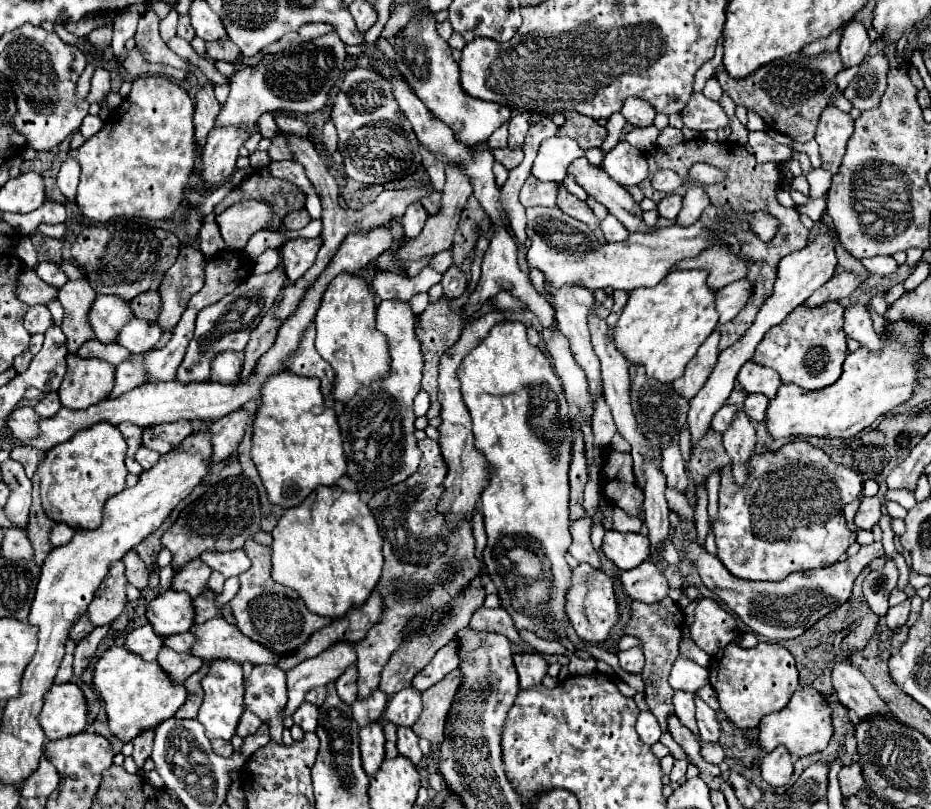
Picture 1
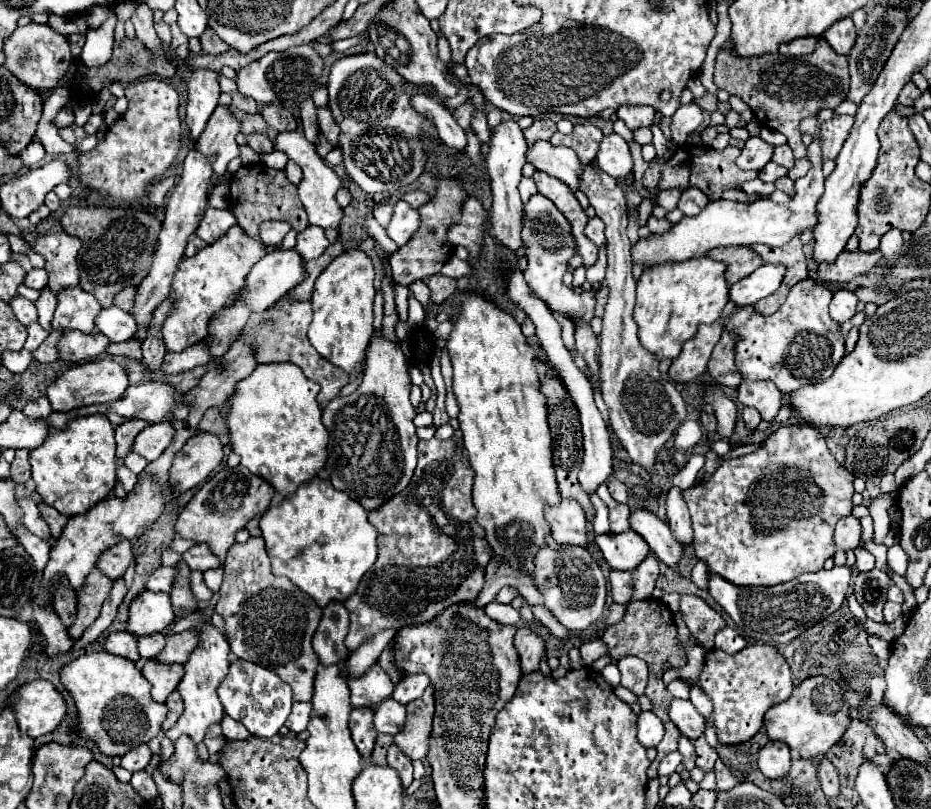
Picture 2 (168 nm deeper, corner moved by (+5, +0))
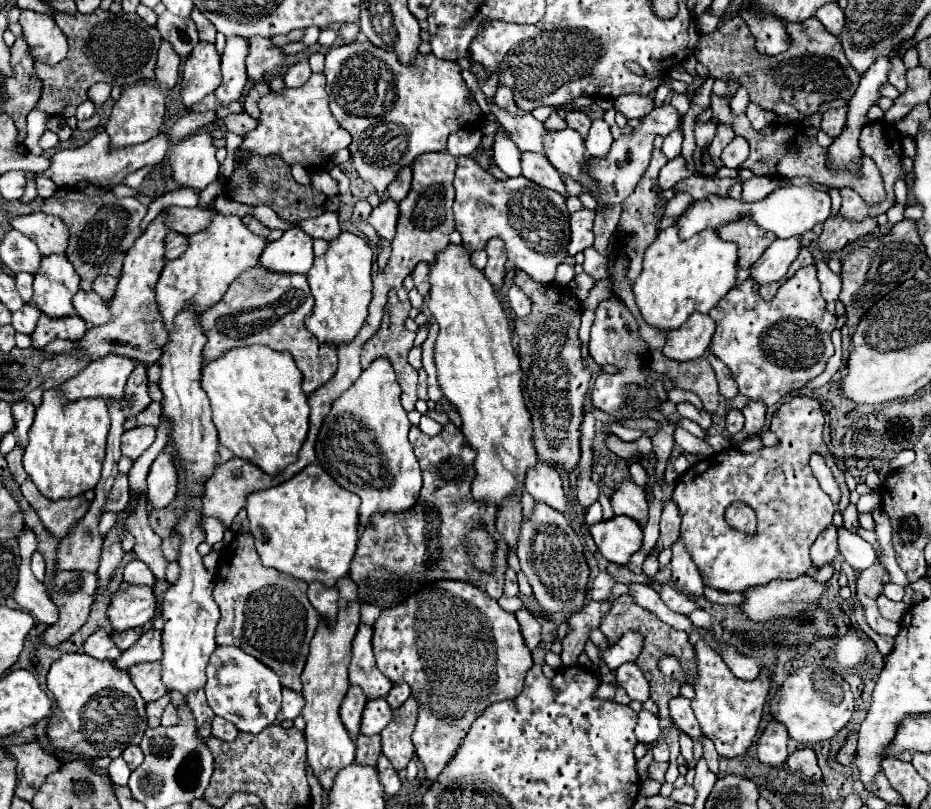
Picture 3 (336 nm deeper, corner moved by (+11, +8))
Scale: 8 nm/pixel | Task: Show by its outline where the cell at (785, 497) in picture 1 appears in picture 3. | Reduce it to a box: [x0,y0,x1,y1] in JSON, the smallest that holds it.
[672,397,850,591]

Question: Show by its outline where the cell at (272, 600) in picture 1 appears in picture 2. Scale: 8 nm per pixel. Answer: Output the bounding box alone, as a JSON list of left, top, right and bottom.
[214,537,322,701]

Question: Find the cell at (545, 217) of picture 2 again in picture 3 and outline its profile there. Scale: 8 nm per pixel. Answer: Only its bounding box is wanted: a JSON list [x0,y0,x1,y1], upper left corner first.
[454,157,570,285]

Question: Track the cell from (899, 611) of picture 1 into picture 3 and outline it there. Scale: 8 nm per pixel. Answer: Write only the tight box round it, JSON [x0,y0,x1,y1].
[878,595,908,621]

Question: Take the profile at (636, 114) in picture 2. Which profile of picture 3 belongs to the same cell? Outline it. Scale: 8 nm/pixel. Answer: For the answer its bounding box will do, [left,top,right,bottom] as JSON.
[614,95,654,119]

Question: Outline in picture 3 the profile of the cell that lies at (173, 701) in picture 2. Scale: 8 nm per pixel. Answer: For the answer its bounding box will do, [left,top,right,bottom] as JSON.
[146,693,170,727]

